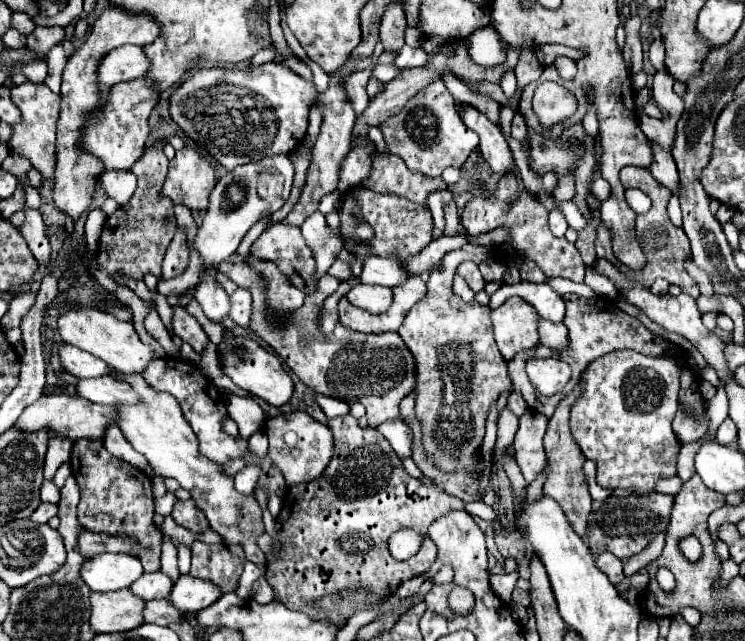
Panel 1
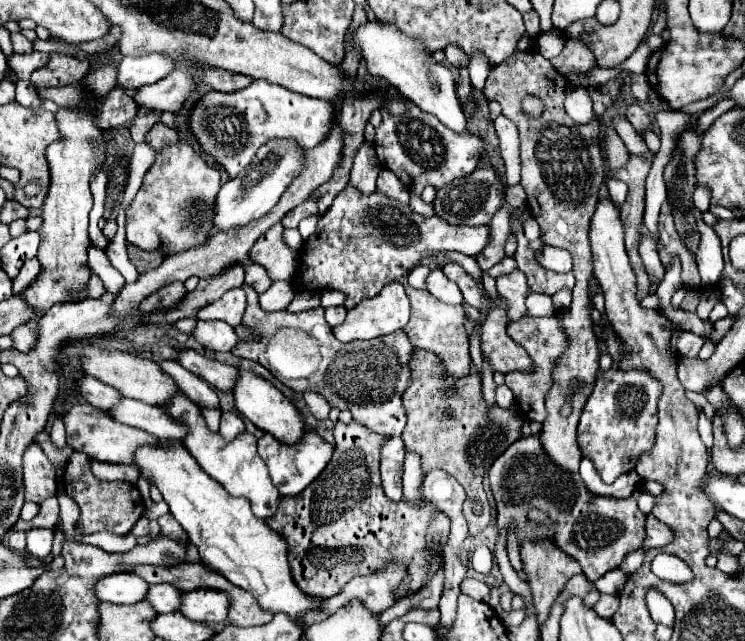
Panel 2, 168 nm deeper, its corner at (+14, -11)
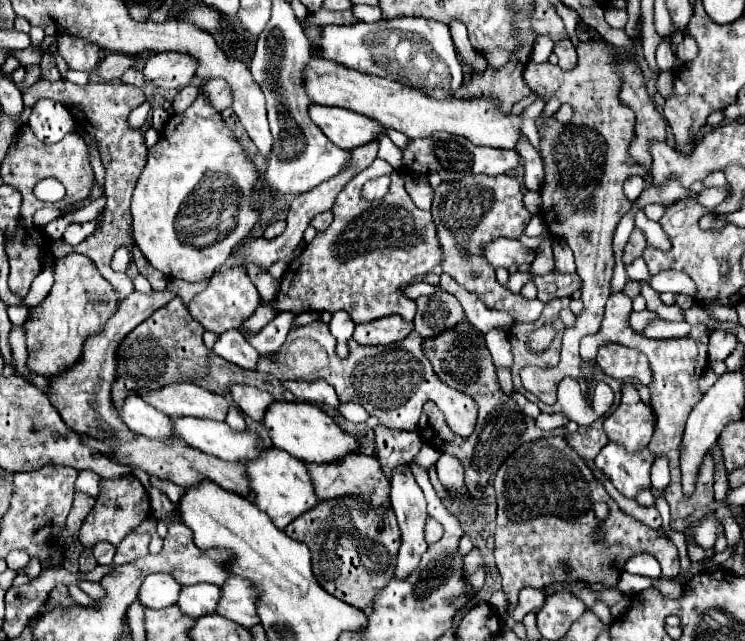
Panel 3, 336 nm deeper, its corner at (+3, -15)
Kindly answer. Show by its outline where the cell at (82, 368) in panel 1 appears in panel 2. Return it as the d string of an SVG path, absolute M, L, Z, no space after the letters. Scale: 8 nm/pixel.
M84 376L80 382L78 382L78 388L80 388L80 394L92 404L92 406L96 406L96 408L100 408L100 410L112 410L124 396L116 390L116 388L112 388L112 386L108 386L108 384L102 384L100 380L96 380L96 378L92 378L92 376Z

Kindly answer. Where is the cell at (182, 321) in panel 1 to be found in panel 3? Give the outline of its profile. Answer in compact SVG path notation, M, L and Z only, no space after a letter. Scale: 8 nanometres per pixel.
M231 384L229 394L233 402L239 406L239 410L253 420L263 420L267 406L275 400L269 392L263 392L255 386L245 386L245 384Z

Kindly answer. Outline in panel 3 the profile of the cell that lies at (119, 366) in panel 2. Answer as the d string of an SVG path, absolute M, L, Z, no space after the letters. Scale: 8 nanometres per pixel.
M175 382L167 384L165 388L143 390L139 396L169 418L195 416L207 420L225 420L227 416L227 400L193 382Z

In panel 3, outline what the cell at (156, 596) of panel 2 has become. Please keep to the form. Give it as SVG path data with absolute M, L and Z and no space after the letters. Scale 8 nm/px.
M215 584L183 586L179 592L177 606L189 618L199 618L199 616L207 616L215 612L219 596L221 596L221 588Z

